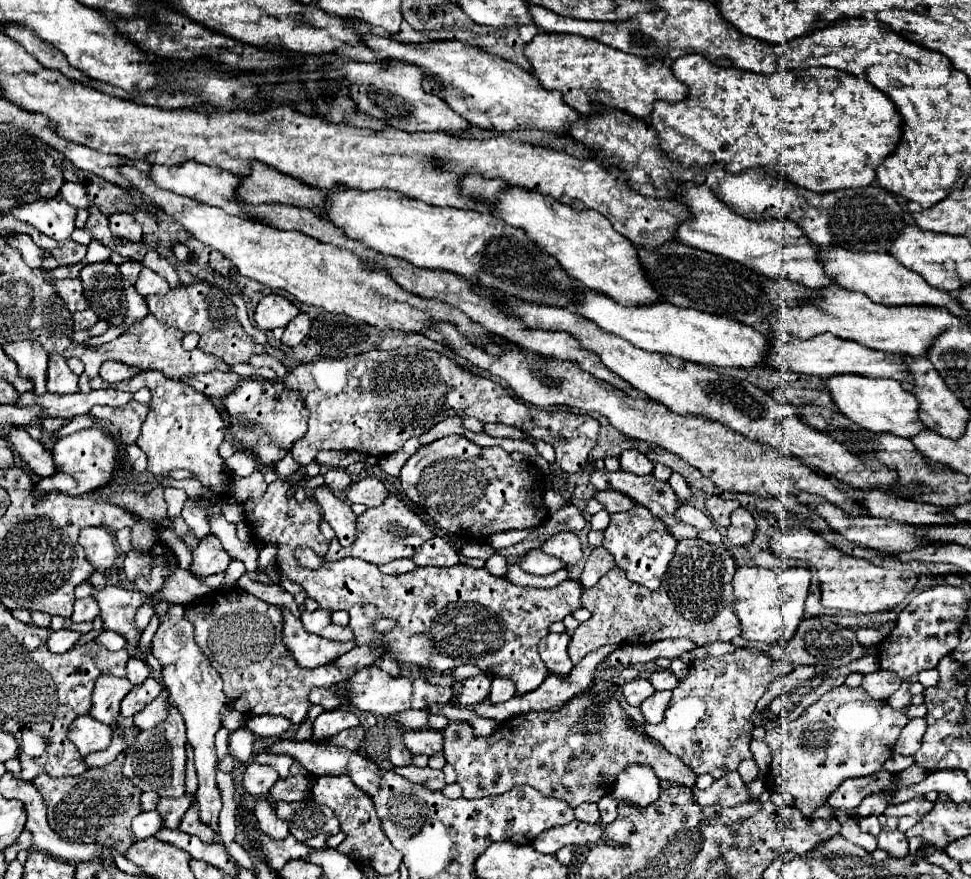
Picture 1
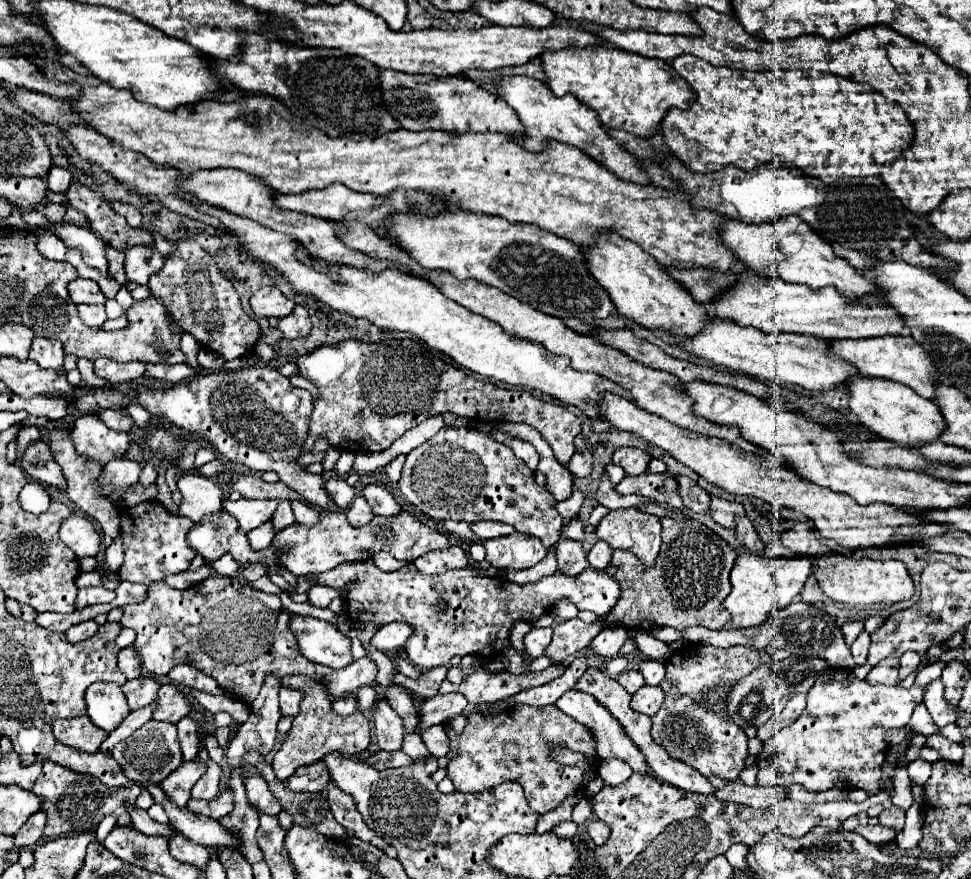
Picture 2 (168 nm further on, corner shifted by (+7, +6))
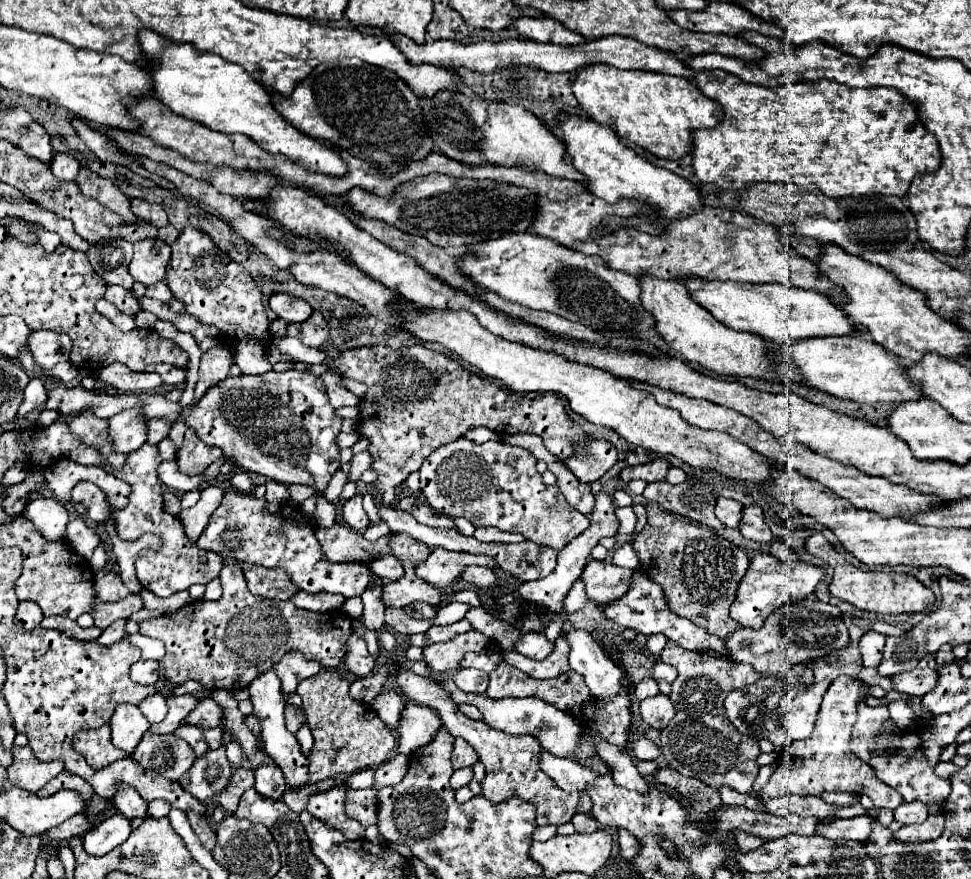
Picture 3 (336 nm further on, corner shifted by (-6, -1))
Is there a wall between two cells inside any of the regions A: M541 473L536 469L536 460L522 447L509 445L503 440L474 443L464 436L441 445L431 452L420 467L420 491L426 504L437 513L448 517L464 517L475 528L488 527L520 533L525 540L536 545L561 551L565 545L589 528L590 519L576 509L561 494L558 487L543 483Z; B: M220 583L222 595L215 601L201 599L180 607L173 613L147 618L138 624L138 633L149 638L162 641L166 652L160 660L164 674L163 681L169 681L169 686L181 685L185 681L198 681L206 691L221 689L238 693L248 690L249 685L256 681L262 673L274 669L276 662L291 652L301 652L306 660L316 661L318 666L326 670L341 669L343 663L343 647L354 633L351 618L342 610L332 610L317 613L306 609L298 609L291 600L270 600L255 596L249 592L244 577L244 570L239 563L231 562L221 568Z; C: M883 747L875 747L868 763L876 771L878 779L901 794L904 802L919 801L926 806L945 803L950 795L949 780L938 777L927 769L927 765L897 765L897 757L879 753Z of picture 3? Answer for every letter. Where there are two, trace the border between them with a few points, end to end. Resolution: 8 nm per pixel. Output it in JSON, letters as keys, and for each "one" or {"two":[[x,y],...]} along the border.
{"A":"one","B":"one","C":"one"}

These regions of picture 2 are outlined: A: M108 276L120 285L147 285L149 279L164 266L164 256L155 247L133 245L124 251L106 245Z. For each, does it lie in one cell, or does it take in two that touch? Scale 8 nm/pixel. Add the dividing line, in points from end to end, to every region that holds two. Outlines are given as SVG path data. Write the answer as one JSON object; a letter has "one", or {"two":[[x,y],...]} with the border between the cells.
{"A":{"two":[[122,251],[123,271],[128,283]]}}

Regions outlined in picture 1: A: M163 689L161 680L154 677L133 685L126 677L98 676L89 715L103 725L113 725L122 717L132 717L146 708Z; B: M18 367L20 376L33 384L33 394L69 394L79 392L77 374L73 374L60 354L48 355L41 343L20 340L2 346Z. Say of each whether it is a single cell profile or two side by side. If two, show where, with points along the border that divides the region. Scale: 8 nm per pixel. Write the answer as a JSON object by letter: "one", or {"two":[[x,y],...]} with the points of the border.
{"A":{"two":[[133,685],[119,703],[119,715],[121,717]]},"B":{"two":[[48,355],[45,382],[46,392]]}}

